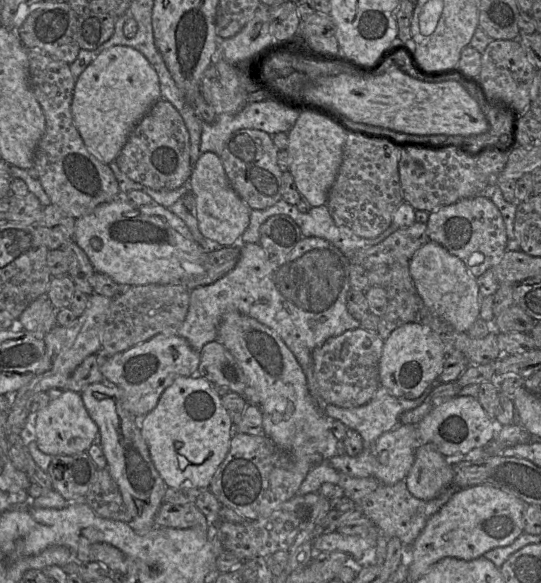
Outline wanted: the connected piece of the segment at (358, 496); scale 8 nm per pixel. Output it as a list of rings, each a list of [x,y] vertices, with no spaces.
[[[323,461],[308,472],[296,495],[319,492],[320,486],[325,482],[340,486],[344,490],[345,496],[351,499],[356,508],[360,509],[371,520],[385,539],[397,537],[404,547],[412,546],[429,518],[455,494],[453,491],[454,485],[451,485],[436,498],[431,500],[418,499],[409,492],[404,480],[392,485],[385,485],[375,477],[358,478],[349,476],[333,468],[328,461]]]

